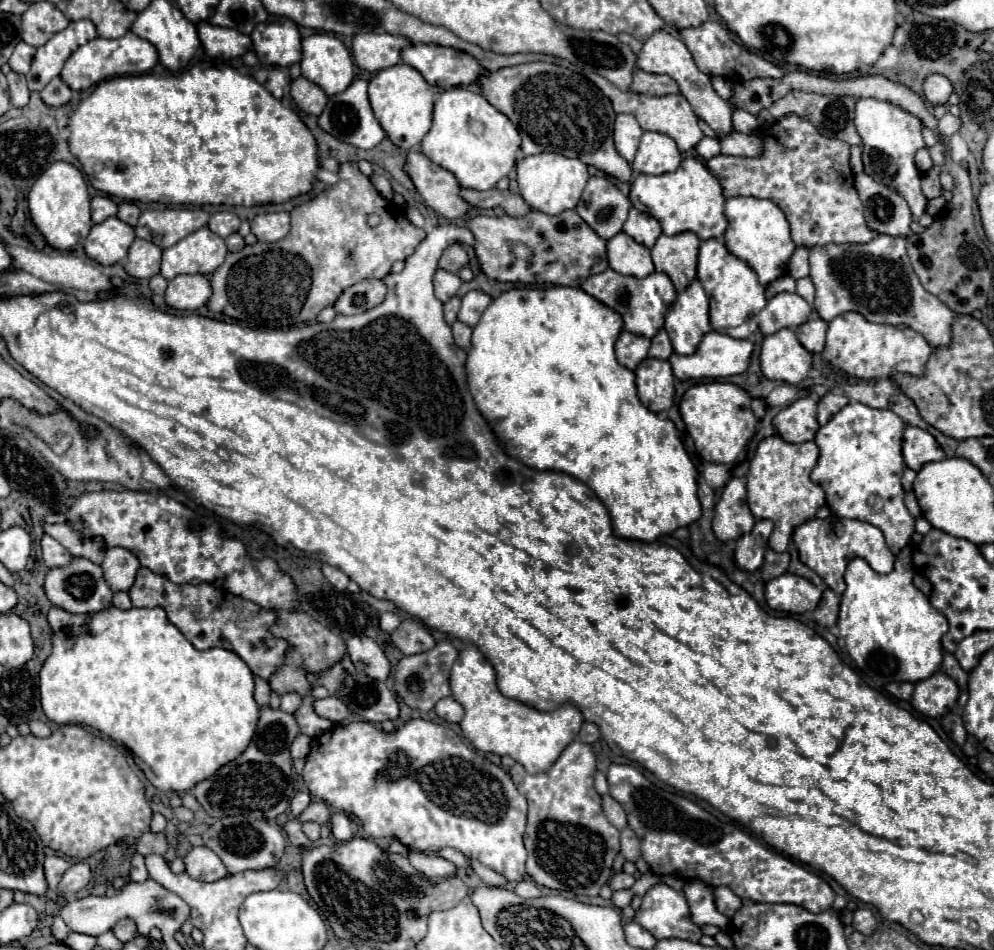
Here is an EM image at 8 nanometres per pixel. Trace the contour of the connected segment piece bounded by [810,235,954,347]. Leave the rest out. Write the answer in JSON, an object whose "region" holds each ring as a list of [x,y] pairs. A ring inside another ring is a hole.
{"region":[[[878,235],[868,243],[844,245],[814,245],[810,247],[810,279],[816,287],[814,307],[824,321],[856,311],[870,323],[906,325],[936,345],[948,345],[952,339],[948,325],[952,325],[952,309],[940,305],[918,281],[906,255],[904,237]]]}

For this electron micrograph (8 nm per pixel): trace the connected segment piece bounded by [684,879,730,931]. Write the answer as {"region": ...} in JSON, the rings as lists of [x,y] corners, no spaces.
{"region":[[[694,879],[694,881],[686,881],[684,883],[684,895],[690,907],[690,917],[698,927],[704,925],[716,925],[718,929],[726,931],[730,925],[730,919],[724,917],[716,905],[714,905],[714,897],[712,897],[712,887]]]}

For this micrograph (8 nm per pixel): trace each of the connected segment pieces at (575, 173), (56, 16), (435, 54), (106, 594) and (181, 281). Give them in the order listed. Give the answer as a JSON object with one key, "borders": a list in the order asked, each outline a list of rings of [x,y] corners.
{"borders":[[[[538,153],[524,157],[516,165],[516,181],[522,199],[532,207],[548,215],[560,215],[562,211],[574,209],[580,201],[584,185],[588,181],[588,167],[580,159],[570,159],[560,153]]],[[[32,3],[22,15],[22,39],[32,47],[40,47],[66,29],[68,23],[54,3]]],[[[406,45],[400,53],[402,63],[418,69],[430,85],[456,87],[470,85],[484,75],[478,61],[458,49],[440,45]]],[[[74,557],[72,563],[66,567],[48,569],[44,579],[44,591],[52,605],[68,609],[70,613],[96,613],[100,609],[106,609],[112,605],[112,595],[114,595],[108,583],[104,581],[102,567],[84,557]]],[[[178,275],[168,281],[164,299],[172,309],[196,311],[206,305],[210,295],[210,281],[204,275]]]]}

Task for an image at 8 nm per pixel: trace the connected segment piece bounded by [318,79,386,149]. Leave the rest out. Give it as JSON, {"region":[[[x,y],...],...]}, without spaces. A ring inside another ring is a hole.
{"region":[[[356,79],[356,81],[352,81],[352,85],[346,91],[332,95],[328,99],[324,113],[318,117],[318,125],[320,125],[320,129],[334,135],[336,139],[350,143],[354,147],[360,147],[360,149],[372,149],[386,137],[384,129],[380,127],[380,123],[376,121],[376,117],[372,113],[372,107],[368,101],[368,81],[366,79]]]}

